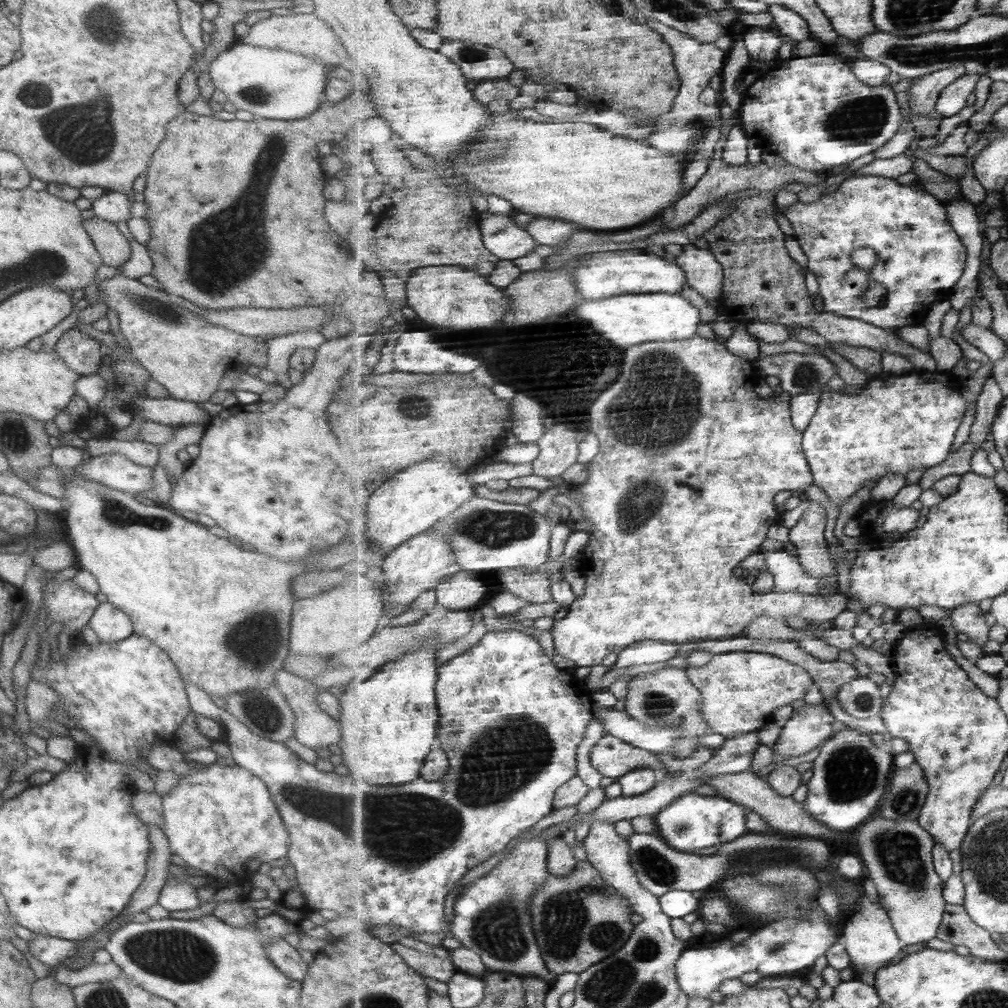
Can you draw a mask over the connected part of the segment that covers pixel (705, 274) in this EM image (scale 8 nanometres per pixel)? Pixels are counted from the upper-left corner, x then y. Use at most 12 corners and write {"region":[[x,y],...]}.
{"region":[[684,245],[677,257],[689,285],[710,300],[725,296],[725,269],[711,249]]}

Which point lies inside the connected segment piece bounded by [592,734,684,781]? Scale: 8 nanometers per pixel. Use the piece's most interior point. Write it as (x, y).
(613, 757)

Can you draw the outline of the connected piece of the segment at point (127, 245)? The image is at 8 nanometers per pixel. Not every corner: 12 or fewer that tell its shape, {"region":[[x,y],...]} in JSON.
{"region":[[98,217],[85,229],[103,264],[122,267],[131,243],[116,224]]}

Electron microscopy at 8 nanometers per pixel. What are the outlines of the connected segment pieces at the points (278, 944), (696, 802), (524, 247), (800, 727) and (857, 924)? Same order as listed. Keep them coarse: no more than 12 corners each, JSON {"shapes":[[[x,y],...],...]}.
{"shapes":[[[283,938],[267,946],[278,970],[302,983],[309,964]],[[686,793],[655,818],[680,852],[734,842],[746,806]],[[482,213],[486,244],[501,259],[532,254],[539,242],[513,214]],[[825,701],[806,705],[774,748],[788,759],[826,745],[836,718]],[[868,894],[843,927],[857,978],[905,947],[889,910]]]}

